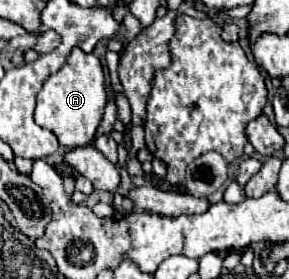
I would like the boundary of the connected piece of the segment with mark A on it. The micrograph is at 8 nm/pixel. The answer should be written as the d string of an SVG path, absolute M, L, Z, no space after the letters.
M73 48L65 66L57 74L51 74L49 80L43 84L37 96L35 122L51 130L57 136L59 144L65 148L87 146L95 138L95 132L103 118L105 104L107 104L107 90L101 60L95 54L83 52L81 48Z

